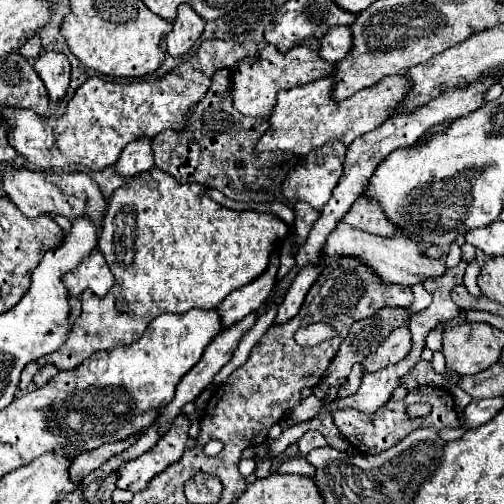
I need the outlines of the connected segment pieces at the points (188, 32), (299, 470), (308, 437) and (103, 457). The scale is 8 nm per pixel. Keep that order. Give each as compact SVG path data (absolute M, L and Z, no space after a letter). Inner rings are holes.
M180 4L174 28L166 38L168 54L180 56L188 52L194 46L194 42L200 38L202 30L204 30L204 20L188 4Z
M290 458L288 462L282 462L276 468L278 474L304 474L304 476L312 476L314 474L314 466L308 464L304 458Z
M308 430L300 440L298 440L298 448L300 448L300 454L306 456L310 450L314 448L320 448L320 446L326 446L326 438L316 432L316 430Z
M136 436L134 438L128 438L128 440L122 440L122 442L112 442L112 444L104 444L96 450L88 450L80 456L76 456L70 464L70 478L74 484L80 484L84 476L88 476L90 472L94 472L98 466L102 466L104 462L108 462L112 456L124 452L130 444L136 442Z

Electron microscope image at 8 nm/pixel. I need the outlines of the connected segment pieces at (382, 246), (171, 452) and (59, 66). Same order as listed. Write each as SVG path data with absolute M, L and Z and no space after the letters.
M344 222L336 226L336 232L328 236L328 244L324 244L324 258L342 258L342 256L352 256L372 268L372 272L390 284L400 284L400 286L414 286L422 284L424 280L432 276L440 276L446 272L446 264L440 260L428 260L416 246L414 240L396 234L394 238L382 238L382 236L372 236L368 232L362 232L358 228L352 228Z
M186 414L176 416L166 436L152 450L118 468L116 486L130 492L144 490L156 474L160 474L164 468L180 460L180 456L186 450L186 442L190 438L188 430L190 430L190 420L186 418Z
M40 52L40 56L34 62L34 70L46 84L50 100L54 104L60 104L70 82L70 62L66 54L64 52Z

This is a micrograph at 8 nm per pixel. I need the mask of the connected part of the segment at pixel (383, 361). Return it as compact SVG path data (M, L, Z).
M402 324L400 328L396 328L396 332L392 332L392 336L388 336L376 352L372 352L370 356L364 358L364 368L368 372L376 372L388 364L396 364L398 360L402 360L408 352L410 352L410 332L408 326Z

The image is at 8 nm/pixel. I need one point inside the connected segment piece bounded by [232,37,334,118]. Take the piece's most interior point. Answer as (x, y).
(255, 83)

